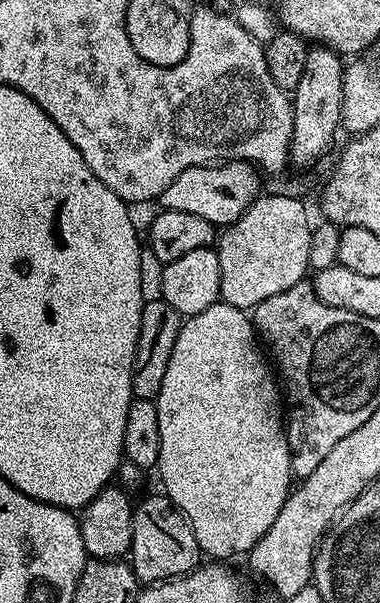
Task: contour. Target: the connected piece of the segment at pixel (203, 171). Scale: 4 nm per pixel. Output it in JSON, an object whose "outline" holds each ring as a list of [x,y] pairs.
{"outline":[[[225,161],[189,167],[189,171],[181,171],[181,175],[165,187],[161,205],[163,209],[185,211],[188,215],[209,219],[209,223],[217,227],[226,227],[232,225],[261,196],[259,177],[260,170],[250,161]]]}

